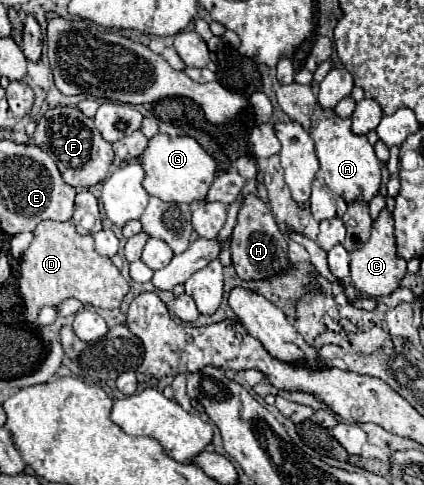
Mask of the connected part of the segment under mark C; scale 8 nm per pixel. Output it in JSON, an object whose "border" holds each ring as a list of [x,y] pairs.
{"border":[[[382,210],[372,224],[370,240],[350,254],[350,278],[354,286],[366,296],[388,296],[400,288],[402,278],[406,276],[406,260],[398,258],[394,242],[394,220],[388,210]]]}

